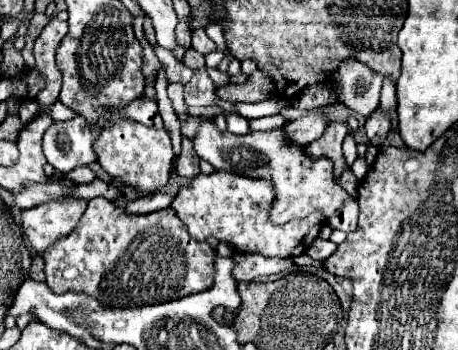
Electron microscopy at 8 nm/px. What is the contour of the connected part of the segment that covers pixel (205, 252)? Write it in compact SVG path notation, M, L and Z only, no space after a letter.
M93 198L89 200L89 206L75 230L63 240L55 242L43 254L43 258L47 276L45 282L55 294L89 294L103 306L153 306L203 292L213 286L215 250L207 242L195 242L171 208L163 208L145 216L131 216L105 198Z

